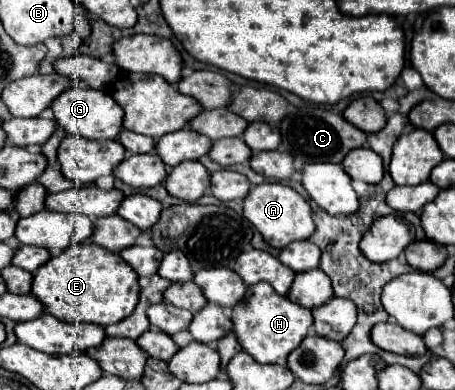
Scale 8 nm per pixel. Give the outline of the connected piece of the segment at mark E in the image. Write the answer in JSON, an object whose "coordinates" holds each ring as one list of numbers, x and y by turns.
{"coordinates":[[81,243,67,247,59,257,51,257,33,273,31,293,41,301,47,313,61,321,95,323,107,327,119,323,135,309,139,301,137,273,111,253,95,243]]}

